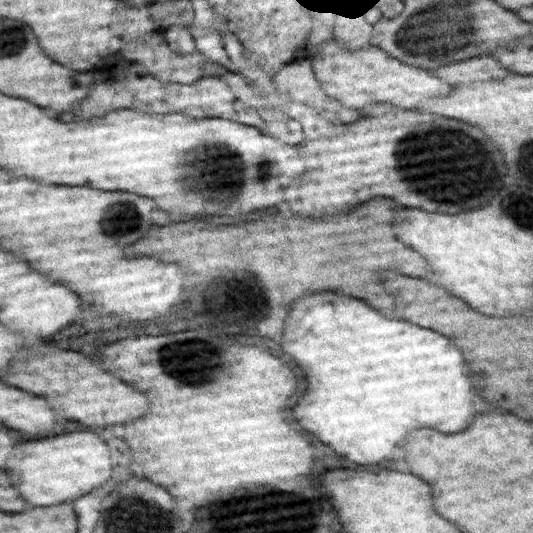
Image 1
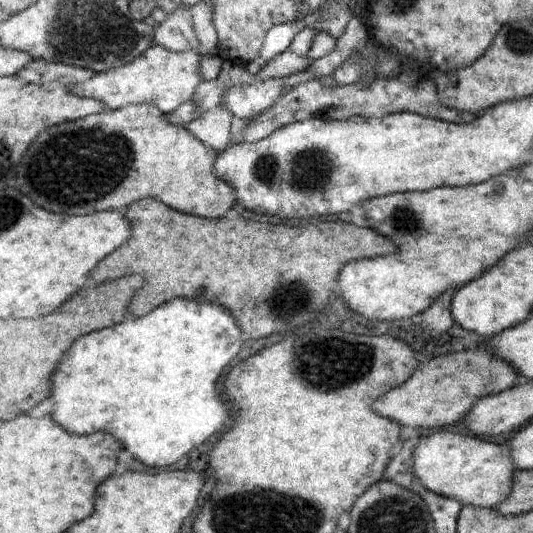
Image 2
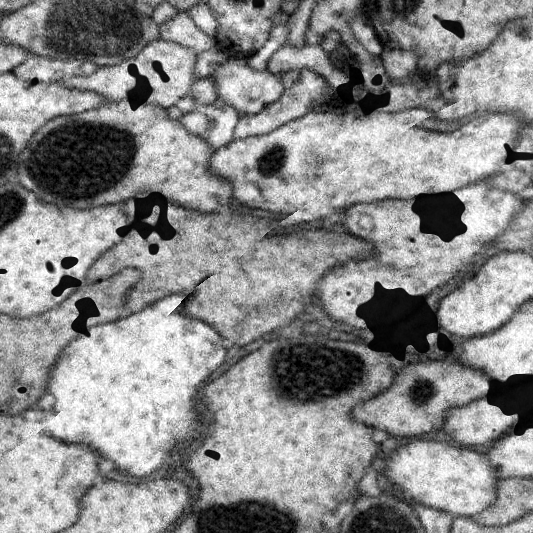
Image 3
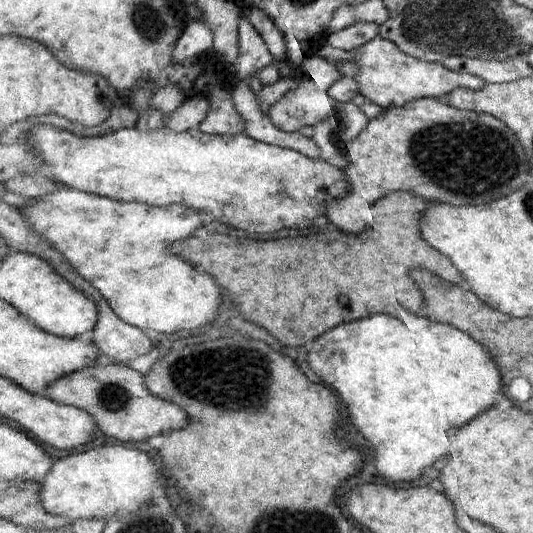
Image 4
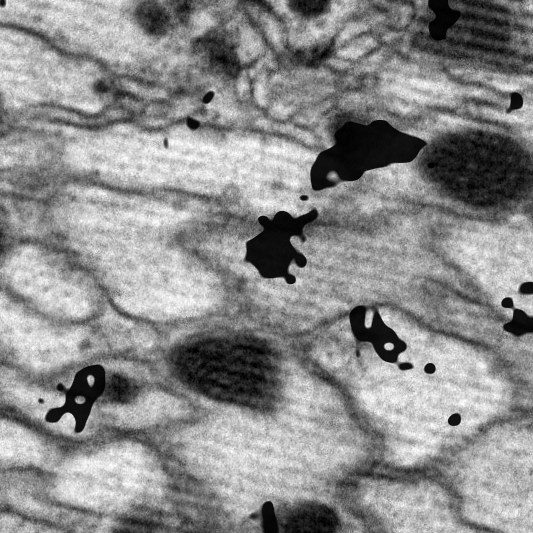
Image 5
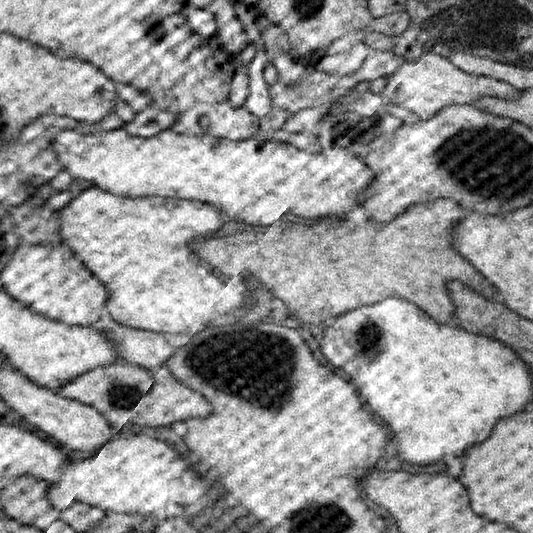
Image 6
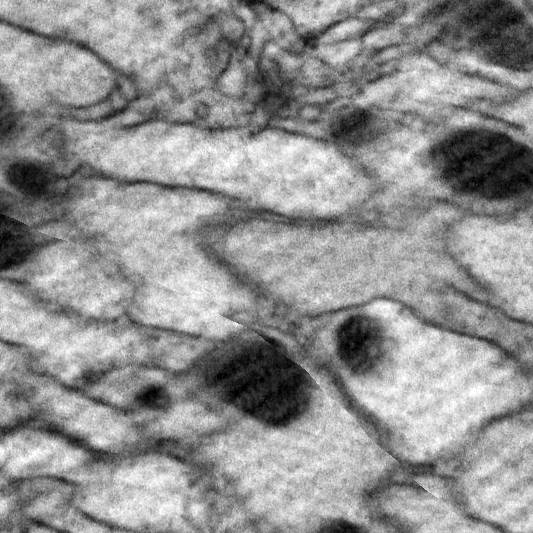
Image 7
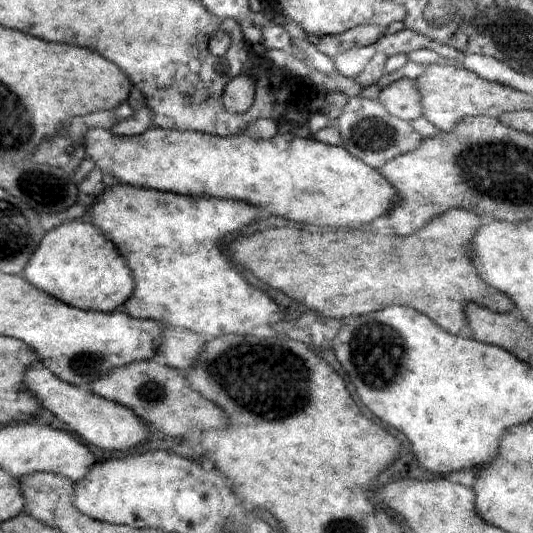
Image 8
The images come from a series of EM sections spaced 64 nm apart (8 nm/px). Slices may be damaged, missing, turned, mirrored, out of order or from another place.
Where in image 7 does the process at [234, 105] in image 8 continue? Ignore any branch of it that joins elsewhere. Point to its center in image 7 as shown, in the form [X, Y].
[236, 82]

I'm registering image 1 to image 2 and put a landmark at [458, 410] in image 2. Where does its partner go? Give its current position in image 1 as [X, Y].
[74, 410]

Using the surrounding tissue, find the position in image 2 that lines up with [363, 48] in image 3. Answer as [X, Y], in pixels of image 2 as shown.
[354, 55]

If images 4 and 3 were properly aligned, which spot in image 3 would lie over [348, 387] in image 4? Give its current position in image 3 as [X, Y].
[179, 384]

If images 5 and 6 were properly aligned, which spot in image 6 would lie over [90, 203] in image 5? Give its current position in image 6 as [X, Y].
[85, 210]

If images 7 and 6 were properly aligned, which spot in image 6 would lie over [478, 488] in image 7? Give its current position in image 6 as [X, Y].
[493, 488]

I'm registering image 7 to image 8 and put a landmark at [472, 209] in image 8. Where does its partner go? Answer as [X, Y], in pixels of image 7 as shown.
[462, 202]

